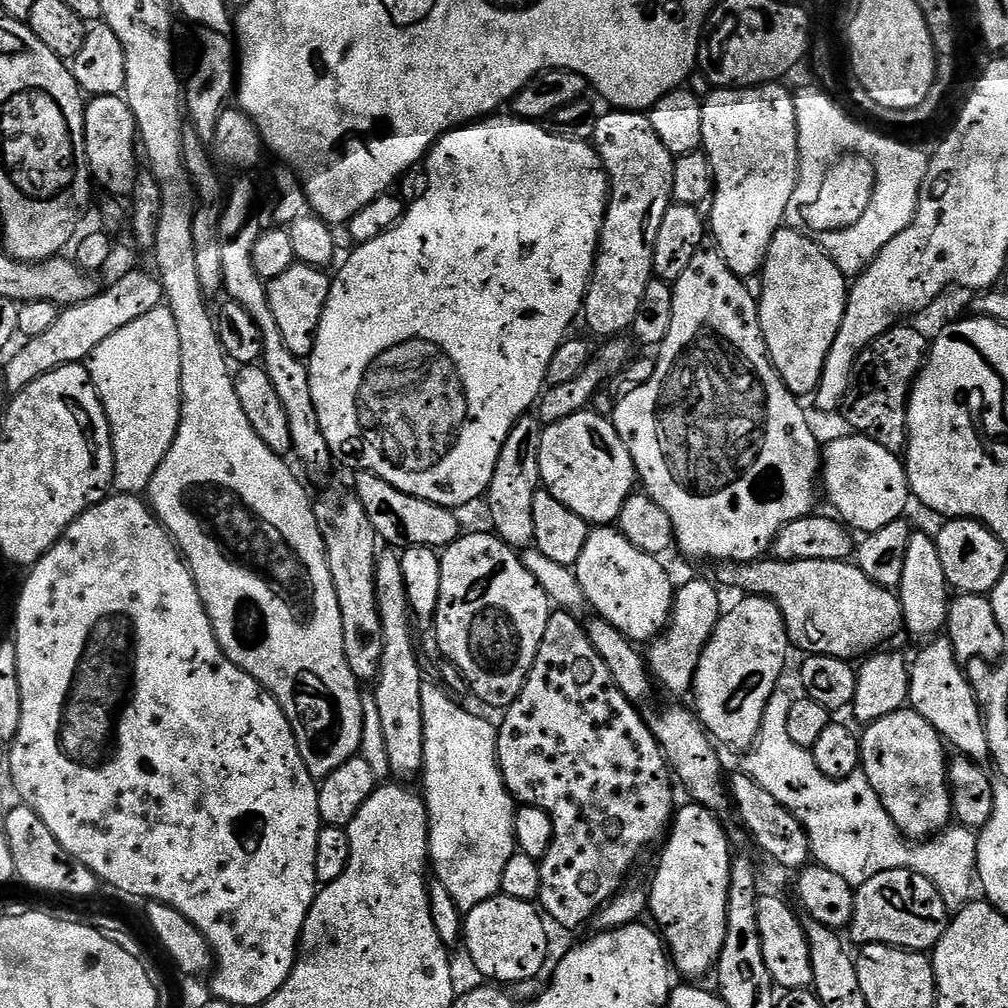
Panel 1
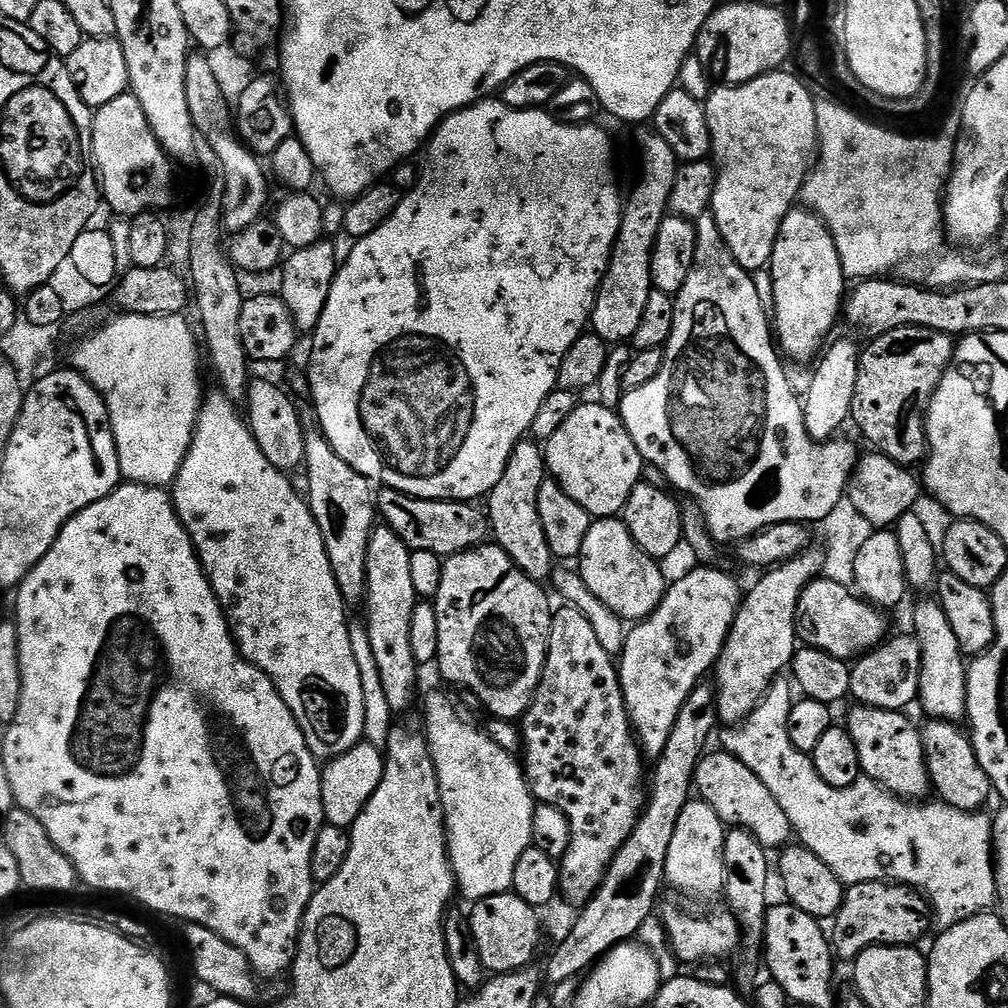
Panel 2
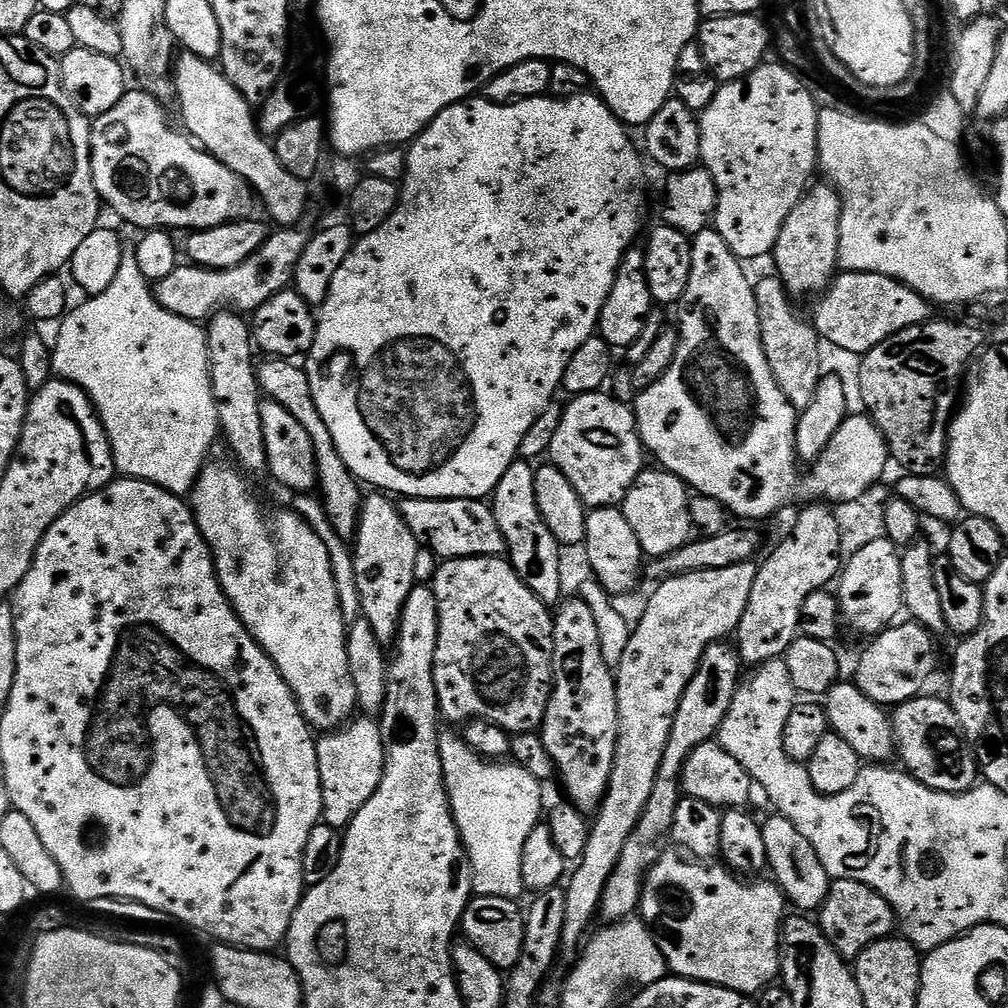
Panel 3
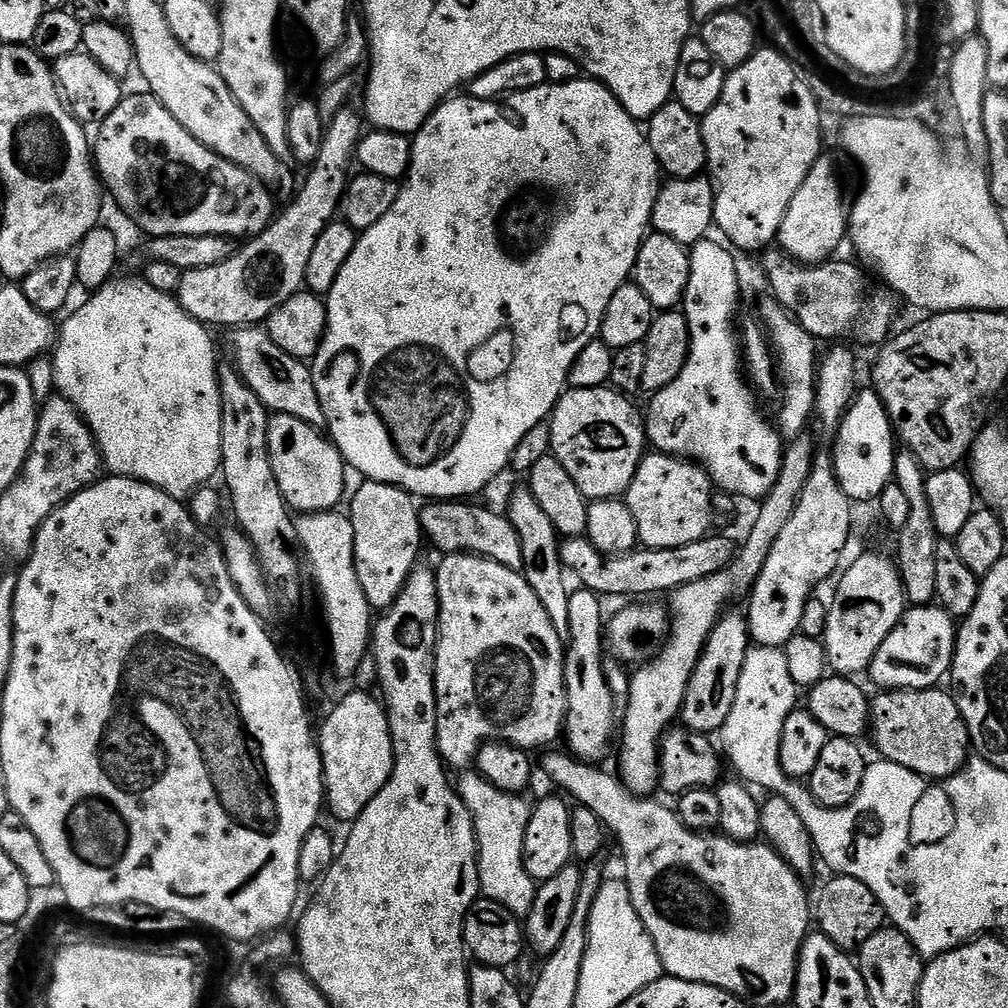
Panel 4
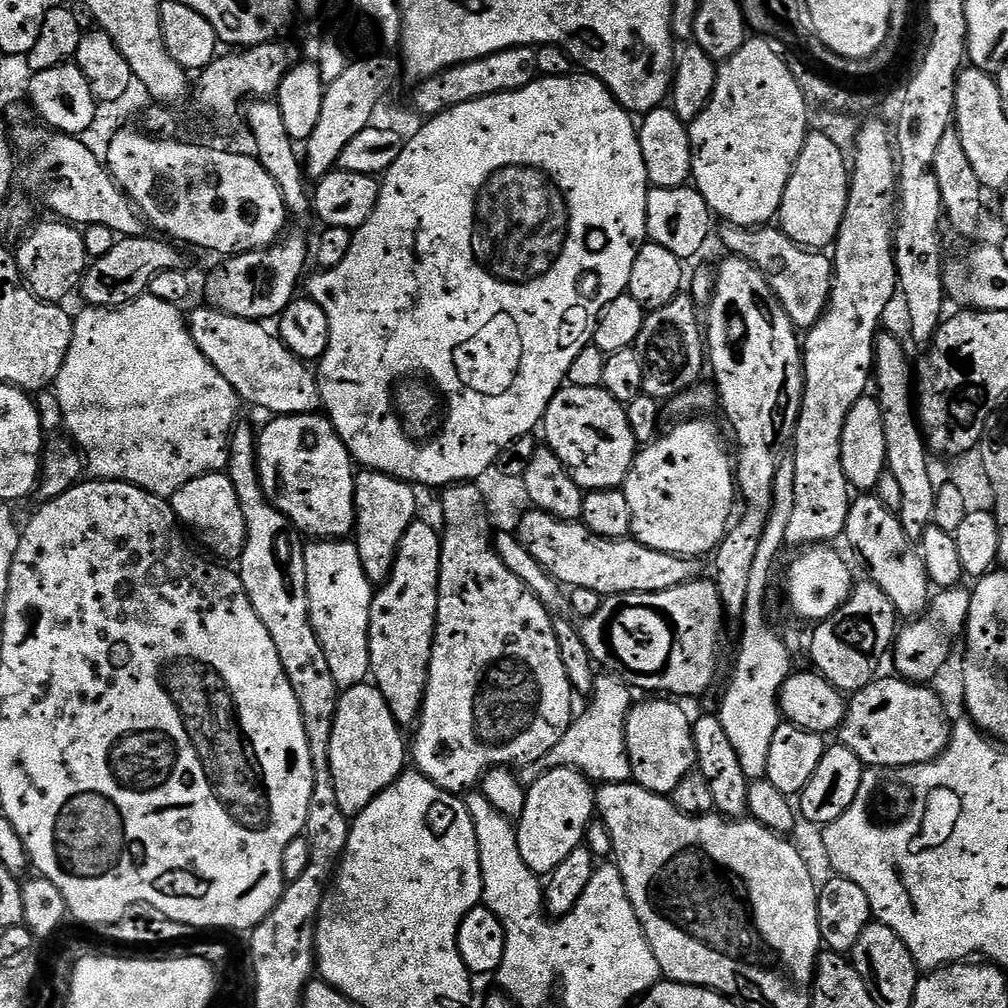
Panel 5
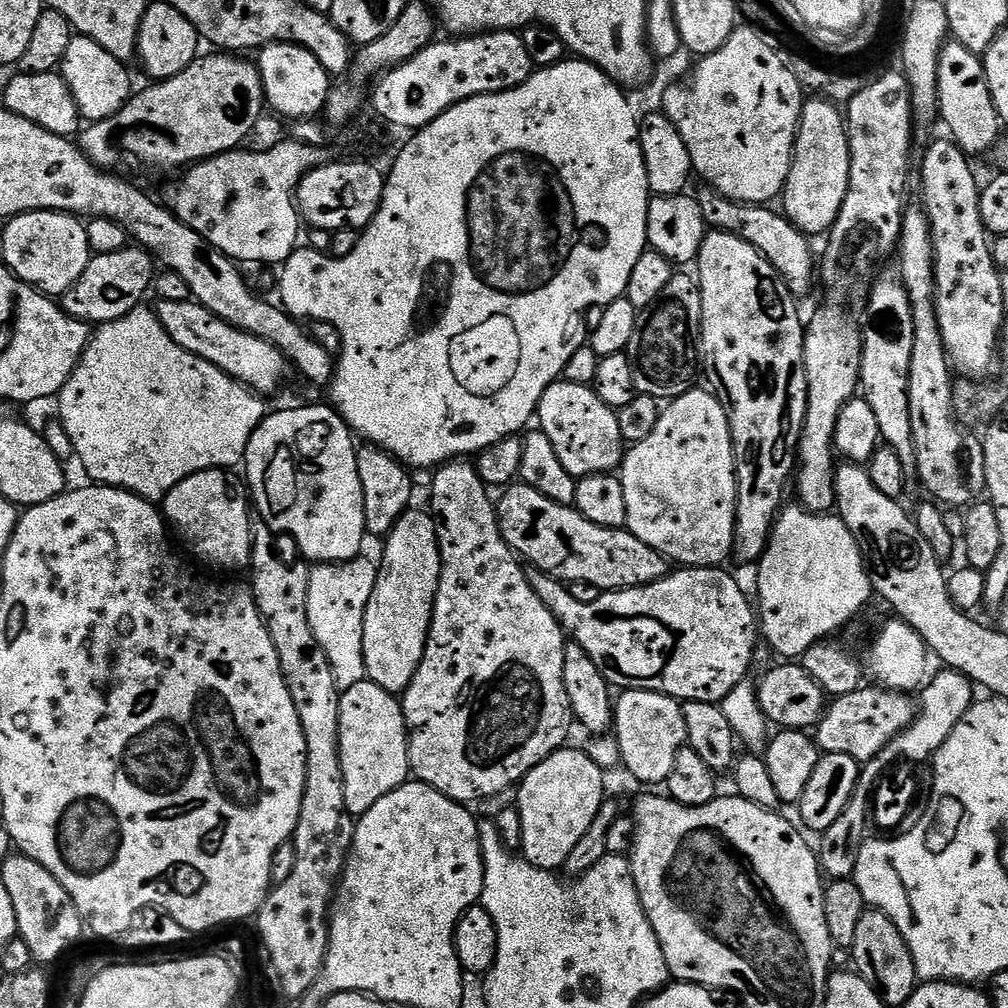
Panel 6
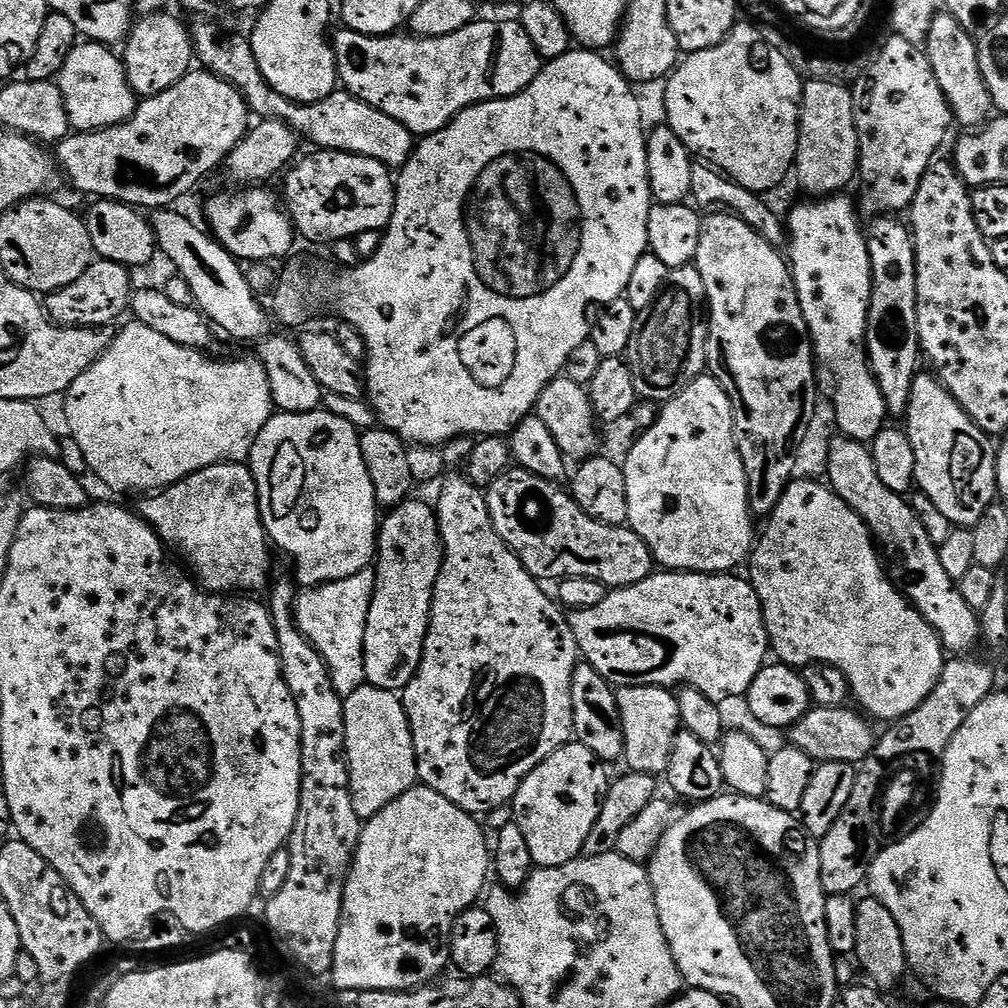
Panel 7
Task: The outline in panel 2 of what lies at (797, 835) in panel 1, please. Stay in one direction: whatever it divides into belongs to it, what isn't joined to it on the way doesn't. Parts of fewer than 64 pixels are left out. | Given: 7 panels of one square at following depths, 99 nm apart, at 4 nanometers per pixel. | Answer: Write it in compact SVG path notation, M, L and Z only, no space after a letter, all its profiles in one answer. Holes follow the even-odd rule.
M723 750L711 752L701 756L696 767L695 795L705 800L710 810L714 810L714 814L718 814L718 818L728 828L744 828L754 834L754 838L758 838L758 842L762 842L766 849L783 849L793 839L794 833L790 818L786 818L782 806L778 806L774 794L770 794L770 790L766 790L766 785L758 779L758 774L742 766L738 758Z

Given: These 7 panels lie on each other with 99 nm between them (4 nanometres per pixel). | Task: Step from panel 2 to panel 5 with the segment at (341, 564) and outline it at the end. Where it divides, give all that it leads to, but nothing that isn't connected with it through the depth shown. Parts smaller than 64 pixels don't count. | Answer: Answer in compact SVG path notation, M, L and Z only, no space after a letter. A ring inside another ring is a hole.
M211 306L196 308L187 313L188 329L204 357L209 360L230 382L230 386L236 391L241 401L257 404L260 408L277 408L280 414L316 414L321 411L320 391L316 385L316 373L305 361L297 358L290 349L281 342L279 335L267 332L263 323L246 318L231 316L225 312L218 311Z

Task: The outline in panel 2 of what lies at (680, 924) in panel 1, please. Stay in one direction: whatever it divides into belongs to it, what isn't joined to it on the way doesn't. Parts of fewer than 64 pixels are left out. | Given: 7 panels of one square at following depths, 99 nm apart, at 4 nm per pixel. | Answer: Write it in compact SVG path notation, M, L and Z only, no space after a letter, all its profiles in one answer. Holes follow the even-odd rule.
M693 798L682 810L674 838L670 838L670 850L666 854L664 878L667 887L675 890L681 897L693 896L696 900L712 900L724 890L722 874L722 846L726 825L710 810L705 800Z

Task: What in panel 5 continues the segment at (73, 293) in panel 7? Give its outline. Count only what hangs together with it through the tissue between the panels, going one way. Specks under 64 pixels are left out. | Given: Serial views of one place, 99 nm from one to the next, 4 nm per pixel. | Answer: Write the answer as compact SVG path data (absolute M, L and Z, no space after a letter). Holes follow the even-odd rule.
M145 234L117 239L116 245L109 252L95 257L89 263L78 289L79 295L84 295L85 305L98 308L120 308L123 304L128 304L131 300L145 295L154 274L162 274L162 270L185 267L184 256L176 249L179 247L175 243L164 238L151 240L150 236Z

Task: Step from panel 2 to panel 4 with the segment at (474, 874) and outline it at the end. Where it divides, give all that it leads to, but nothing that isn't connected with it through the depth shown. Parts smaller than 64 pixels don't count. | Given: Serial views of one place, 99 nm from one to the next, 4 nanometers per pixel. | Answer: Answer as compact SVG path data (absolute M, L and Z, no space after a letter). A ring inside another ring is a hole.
M475 770L465 771L461 776L464 777L458 783L458 791L462 802L468 807L476 831L480 891L487 899L498 902L518 918L527 917L538 887L537 881L526 874L524 865L524 828L528 824L530 804L524 801L523 795L498 790Z

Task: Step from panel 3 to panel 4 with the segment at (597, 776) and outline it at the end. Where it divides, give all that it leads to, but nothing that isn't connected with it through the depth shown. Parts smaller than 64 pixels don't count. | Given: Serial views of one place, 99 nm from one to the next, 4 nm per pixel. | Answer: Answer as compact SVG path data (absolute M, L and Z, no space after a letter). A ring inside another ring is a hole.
M580 586L569 595L570 634L566 637L564 654L564 685L568 709L564 715L563 739L568 739L567 751L581 764L596 766L608 752L608 743L613 743L612 704L614 697L604 678L606 659L606 612L601 597L589 588Z

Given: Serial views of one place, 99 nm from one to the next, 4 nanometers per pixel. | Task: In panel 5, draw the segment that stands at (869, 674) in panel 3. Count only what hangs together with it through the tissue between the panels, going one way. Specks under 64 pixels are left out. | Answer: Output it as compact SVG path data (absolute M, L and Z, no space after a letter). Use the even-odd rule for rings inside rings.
M964 586L951 590L940 590L931 597L930 611L923 618L913 619L899 629L890 649L890 660L896 663L895 671L903 679L913 682L932 682L944 668L952 652L952 639L963 633L968 623L968 611L972 593Z

